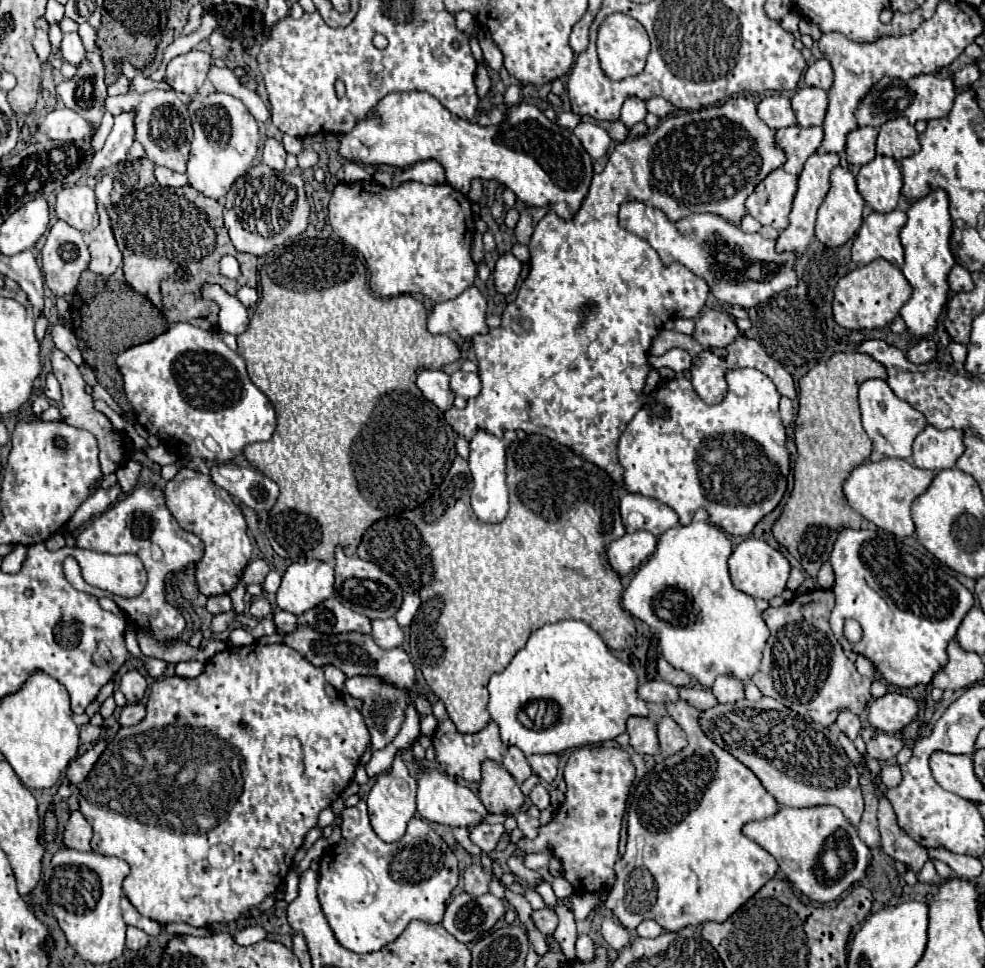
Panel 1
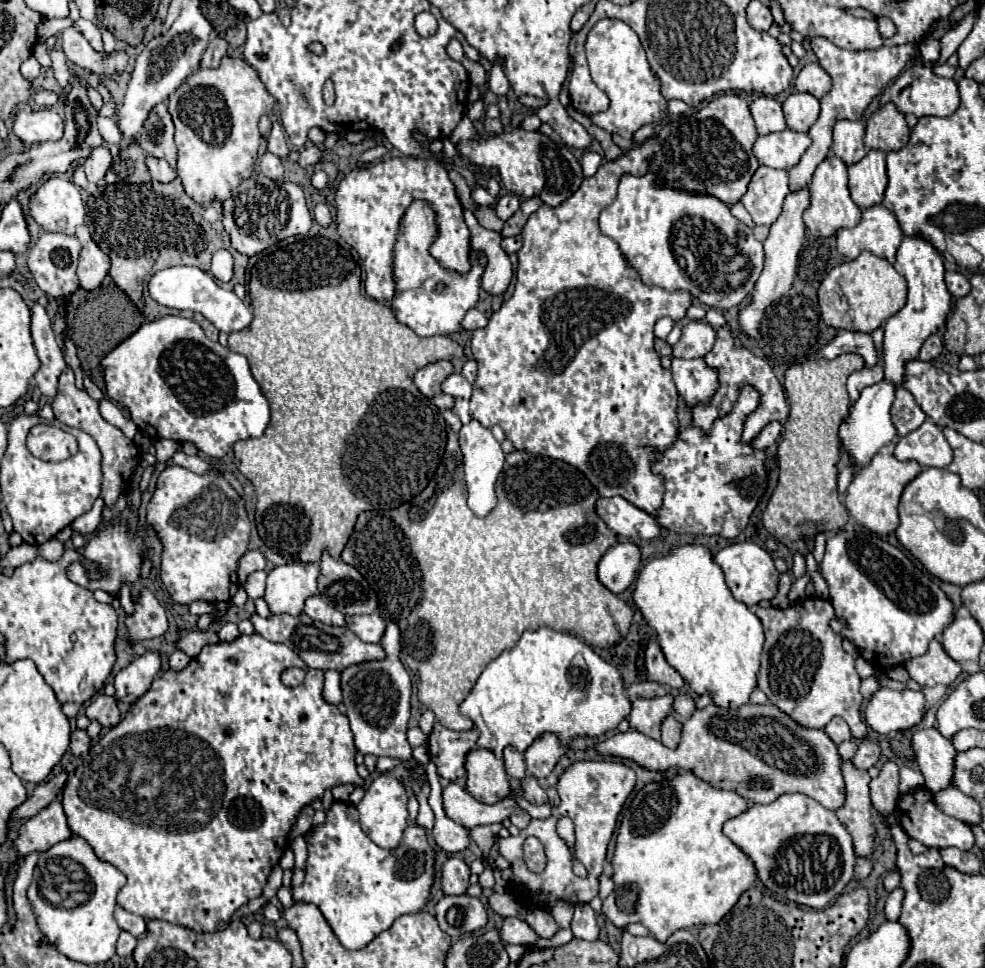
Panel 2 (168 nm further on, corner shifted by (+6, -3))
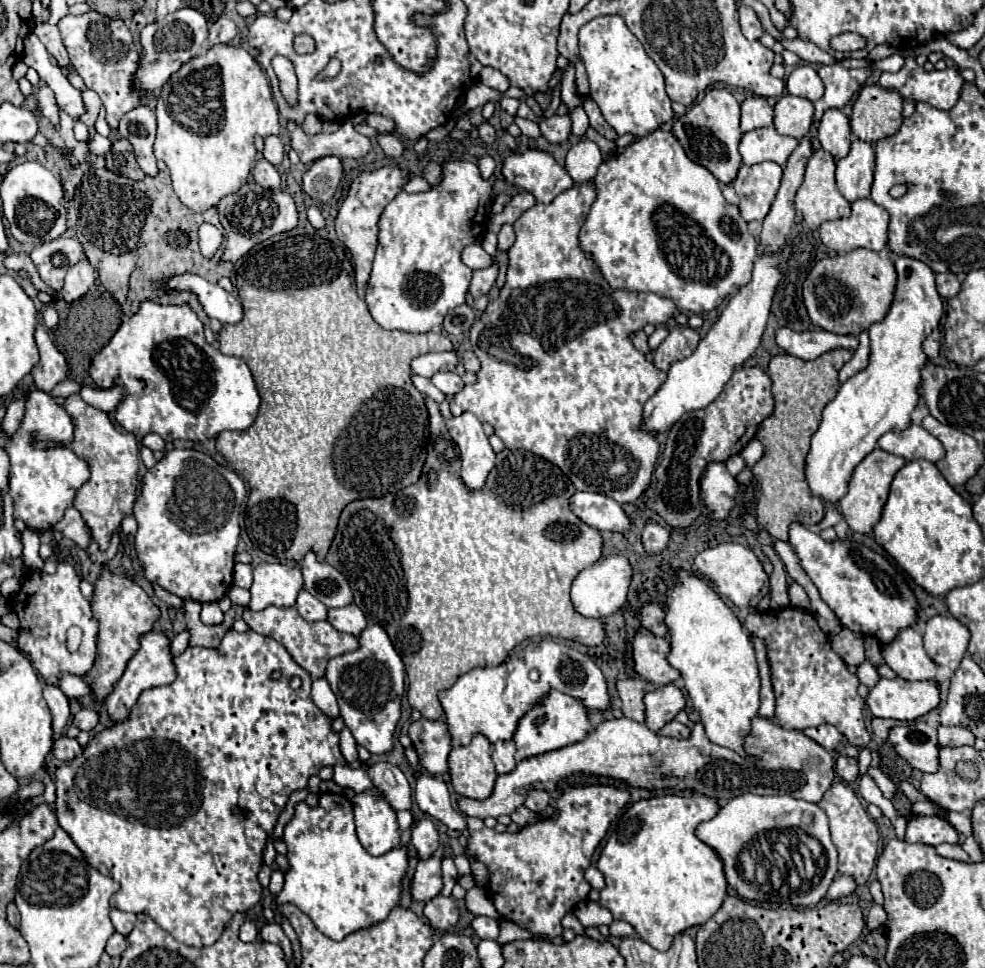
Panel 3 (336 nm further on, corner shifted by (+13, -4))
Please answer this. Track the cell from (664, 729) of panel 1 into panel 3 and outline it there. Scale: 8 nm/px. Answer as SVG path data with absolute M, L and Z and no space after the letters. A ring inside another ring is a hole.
M669 721L663 729L657 731L659 735L665 735L665 737L673 737L673 739L685 739L691 735L691 727L689 725L681 725L679 721Z

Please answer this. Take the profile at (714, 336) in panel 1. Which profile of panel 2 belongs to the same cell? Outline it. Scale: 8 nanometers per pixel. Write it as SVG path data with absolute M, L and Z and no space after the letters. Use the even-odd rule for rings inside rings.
M690 320L682 328L682 338L674 346L672 356L676 356L676 358L702 358L712 350L714 340L716 340L716 332L706 320Z

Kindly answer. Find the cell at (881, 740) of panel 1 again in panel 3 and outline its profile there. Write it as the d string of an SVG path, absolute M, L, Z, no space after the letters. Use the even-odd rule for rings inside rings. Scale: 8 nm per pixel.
M839 757L835 761L835 773L841 777L841 781L845 781L847 785L851 785L857 775L859 775L859 765L855 759L849 759L849 757Z

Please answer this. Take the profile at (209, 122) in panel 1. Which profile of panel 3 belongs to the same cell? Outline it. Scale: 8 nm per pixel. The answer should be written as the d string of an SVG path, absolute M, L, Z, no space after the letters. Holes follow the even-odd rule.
M225 43L181 65L163 85L155 113L155 157L167 163L175 195L193 213L217 207L225 195L237 193L255 163L255 133L279 129L279 113L265 71L243 47Z

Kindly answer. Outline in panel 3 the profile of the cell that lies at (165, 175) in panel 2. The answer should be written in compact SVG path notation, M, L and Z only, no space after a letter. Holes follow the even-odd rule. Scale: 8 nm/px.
M137 105L129 113L125 113L119 121L119 133L127 139L133 149L139 167L145 175L157 175L157 159L153 155L155 141L155 111L149 105Z

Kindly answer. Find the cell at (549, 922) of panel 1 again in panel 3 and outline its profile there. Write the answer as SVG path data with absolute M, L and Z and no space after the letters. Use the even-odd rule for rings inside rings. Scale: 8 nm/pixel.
M475 917L471 921L471 929L479 939L497 939L499 923L491 917Z

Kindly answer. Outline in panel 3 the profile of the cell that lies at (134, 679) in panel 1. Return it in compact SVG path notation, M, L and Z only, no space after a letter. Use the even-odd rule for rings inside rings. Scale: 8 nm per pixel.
M149 631L149 633L141 635L137 653L129 659L123 677L115 685L113 693L105 699L105 705L107 705L107 711L109 711L109 719L113 723L125 721L129 717L129 711L135 705L135 701L137 701L141 691L151 689L151 687L159 687L159 685L169 685L169 683L175 681L175 677L177 677L177 671L173 669L173 655L171 655L169 637L165 633L161 633L161 631Z

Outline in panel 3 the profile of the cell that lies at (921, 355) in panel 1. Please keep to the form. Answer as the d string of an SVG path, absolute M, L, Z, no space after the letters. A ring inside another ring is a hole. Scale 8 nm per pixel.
M935 329L935 331L925 339L925 343L923 343L923 351L925 351L927 357L931 359L931 357L939 355L939 347L941 347L941 331Z

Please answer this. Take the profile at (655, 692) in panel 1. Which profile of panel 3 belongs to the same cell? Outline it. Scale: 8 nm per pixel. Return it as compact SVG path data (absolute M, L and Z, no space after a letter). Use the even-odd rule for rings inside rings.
M623 679L617 681L617 693L621 699L621 711L625 717L645 723L645 705L643 705L643 695L647 693L647 681L641 679Z

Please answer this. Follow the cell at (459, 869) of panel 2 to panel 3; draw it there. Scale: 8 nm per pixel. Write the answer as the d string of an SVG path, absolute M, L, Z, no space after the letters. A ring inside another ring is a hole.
M437 855L431 859L419 861L411 879L411 899L413 901L429 901L439 895L443 887L441 879L441 861Z

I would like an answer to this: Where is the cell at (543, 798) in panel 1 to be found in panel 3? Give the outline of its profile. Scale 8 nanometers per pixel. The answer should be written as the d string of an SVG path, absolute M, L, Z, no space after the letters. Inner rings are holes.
M531 791L529 795L527 795L527 801L525 801L525 807L527 809L531 809L531 811L535 811L535 813L539 813L539 811L543 811L547 805L549 805L549 793L547 791Z

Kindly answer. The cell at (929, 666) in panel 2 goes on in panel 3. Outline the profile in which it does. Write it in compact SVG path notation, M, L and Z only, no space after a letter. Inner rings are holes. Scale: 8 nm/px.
M901 629L889 645L881 645L885 663L907 681L935 679L937 665L927 657L923 649L923 637L915 629Z

